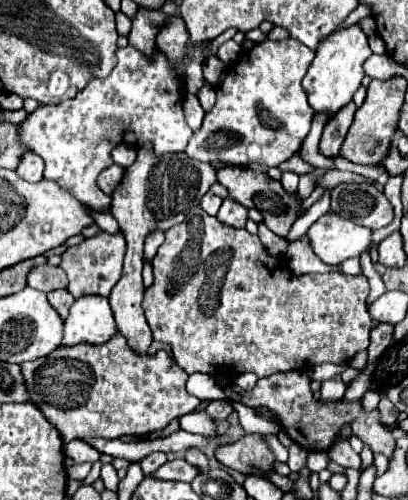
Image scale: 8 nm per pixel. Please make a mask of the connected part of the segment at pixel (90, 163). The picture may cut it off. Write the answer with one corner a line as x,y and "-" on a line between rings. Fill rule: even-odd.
128,45
118,49
116,57
118,65
106,79
90,81
74,99
58,105
40,105
24,123
20,123
20,141
46,163
44,179
70,189
78,201
94,209
106,209
106,205
110,205
110,195
104,195
98,189
96,179
106,165
114,163
110,151
116,145
126,143
138,147
152,141
154,151
166,155
184,151
192,133
182,111
186,95
182,73
190,63
190,57
178,65
178,73
170,69
160,51
156,51
154,59
146,59

